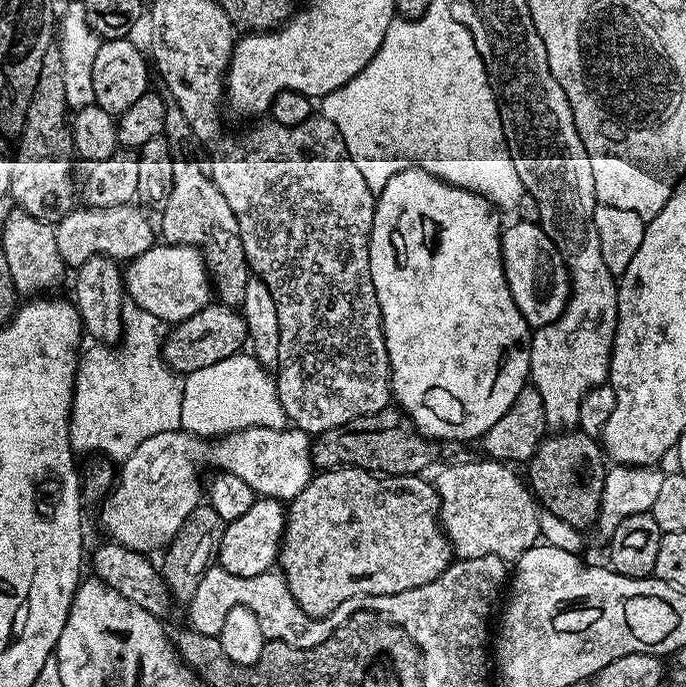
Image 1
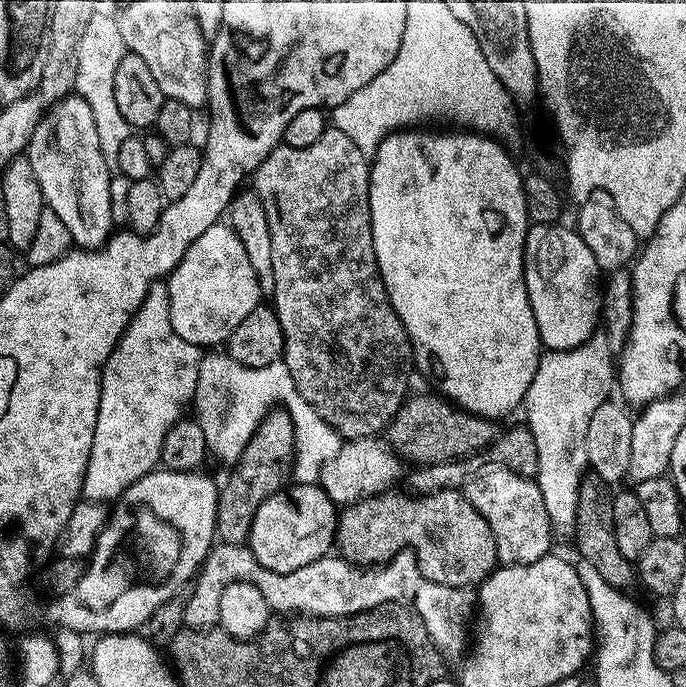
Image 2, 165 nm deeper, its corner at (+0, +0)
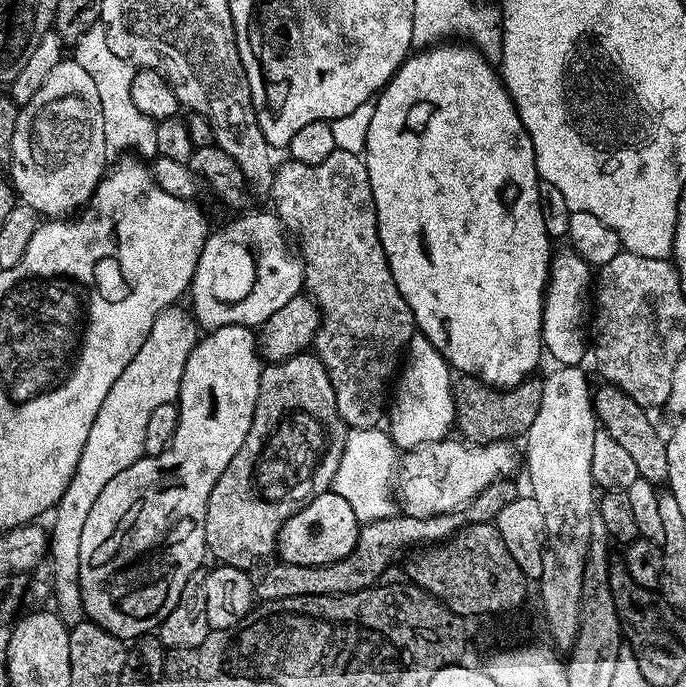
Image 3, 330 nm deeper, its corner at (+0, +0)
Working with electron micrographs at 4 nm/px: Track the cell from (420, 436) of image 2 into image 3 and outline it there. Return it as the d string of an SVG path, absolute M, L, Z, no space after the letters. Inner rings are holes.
M461 375L454 384L456 398L456 422L455 431L470 444L486 444L499 440L515 441L516 436L523 437L534 426L534 418L538 415L538 406L542 406L542 390L544 381L540 378L529 378L515 384L513 388L493 388L491 384L485 384L477 376Z

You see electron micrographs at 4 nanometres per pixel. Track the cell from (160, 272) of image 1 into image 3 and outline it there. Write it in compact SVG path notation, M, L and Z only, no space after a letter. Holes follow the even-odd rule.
M256 212L253 216L230 221L225 228L220 228L217 232L215 229L202 246L190 289L190 311L201 329L211 330L235 324L255 329L264 324L270 314L282 310L290 298L301 295L304 288L304 261L293 249L293 253L288 249L289 237L279 216L268 212Z

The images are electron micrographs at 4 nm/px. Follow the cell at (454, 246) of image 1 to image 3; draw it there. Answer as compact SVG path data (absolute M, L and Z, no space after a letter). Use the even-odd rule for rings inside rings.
M441 42L409 55L400 69L392 75L391 82L380 89L375 97L374 114L370 118L370 130L366 130L366 146L362 159L368 168L370 190L374 194L382 250L402 298L406 298L414 314L419 335L427 338L434 350L442 354L448 367L457 373L477 376L493 388L513 388L515 384L521 384L535 373L532 371L535 370L540 356L542 357L540 327L544 317L544 289L548 287L548 268L552 265L554 244L549 239L542 220L542 207L539 206L541 178L536 171L536 151L530 142L530 134L526 126L522 126L522 118L508 89L504 87L501 73L488 64L491 64L489 57L464 42Z

